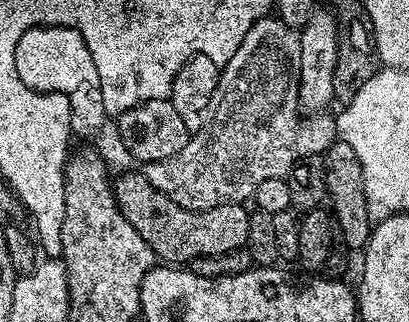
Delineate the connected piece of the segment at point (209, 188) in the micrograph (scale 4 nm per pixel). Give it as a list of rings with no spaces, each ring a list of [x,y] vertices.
[[[274,16],[256,20],[256,24],[252,24],[252,28],[248,28],[244,40],[240,40],[240,48],[236,48],[236,53],[232,55],[232,60],[228,60],[228,64],[221,67],[218,83],[216,84],[216,92],[210,101],[210,112],[206,123],[197,132],[191,133],[190,139],[184,144],[184,148],[175,158],[145,163],[144,173],[148,184],[152,184],[152,188],[156,188],[156,192],[164,192],[164,196],[168,196],[168,200],[176,200],[176,204],[180,204],[180,208],[207,210],[208,208],[216,208],[220,204],[228,204],[229,202],[245,203],[247,201],[246,198],[253,199],[257,195],[260,184],[264,184],[264,180],[286,178],[292,167],[301,158],[307,158],[313,154],[325,154],[326,149],[336,140],[336,122],[333,117],[302,116],[306,118],[285,118],[284,115],[278,114],[278,110],[284,109],[285,106],[292,106],[292,108],[298,106],[298,97],[294,95],[294,74],[290,74],[290,70],[294,70],[294,62],[290,62],[290,54],[282,54],[282,27],[284,25],[285,23],[282,23],[280,26],[274,26]]]

